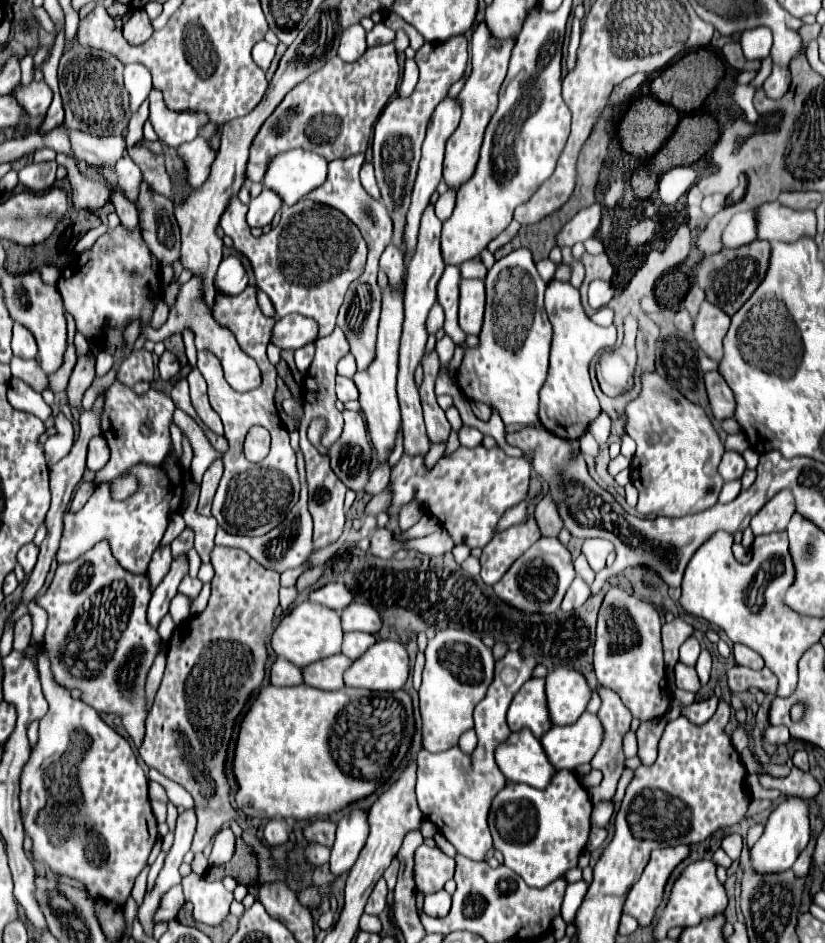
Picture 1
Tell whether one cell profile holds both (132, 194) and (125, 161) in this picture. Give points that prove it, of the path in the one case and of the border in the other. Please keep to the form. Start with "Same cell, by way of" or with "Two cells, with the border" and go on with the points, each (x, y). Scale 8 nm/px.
Same cell, by way of (127, 178)

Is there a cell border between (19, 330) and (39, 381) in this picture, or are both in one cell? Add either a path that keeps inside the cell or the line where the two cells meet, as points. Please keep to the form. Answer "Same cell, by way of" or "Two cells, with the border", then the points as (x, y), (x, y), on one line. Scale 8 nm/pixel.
Two cells, with the border (13, 357), (22, 358), (22, 360), (36, 359)

